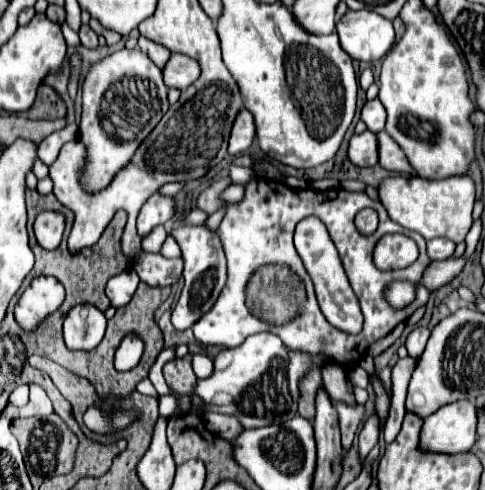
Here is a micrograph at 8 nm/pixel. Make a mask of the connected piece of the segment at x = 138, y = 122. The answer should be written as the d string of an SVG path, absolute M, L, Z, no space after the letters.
M137 48L113 52L89 70L83 82L83 114L79 124L79 140L89 150L81 178L85 190L97 192L105 188L113 180L113 174L129 162L141 140L169 110L167 92L163 72Z

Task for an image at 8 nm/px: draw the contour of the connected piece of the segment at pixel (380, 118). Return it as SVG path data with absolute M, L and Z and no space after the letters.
M375 98L371 102L367 102L361 110L361 120L367 124L367 128L371 132L381 132L385 128L387 122L387 114L385 114L385 106Z

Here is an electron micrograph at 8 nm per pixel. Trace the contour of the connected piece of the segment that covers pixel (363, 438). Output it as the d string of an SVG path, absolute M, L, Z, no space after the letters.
M371 412L359 432L359 454L361 454L361 460L369 454L369 450L377 444L379 440L379 416L377 412Z

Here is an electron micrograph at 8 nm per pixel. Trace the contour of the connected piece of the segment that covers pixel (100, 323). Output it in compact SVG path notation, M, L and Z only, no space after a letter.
M91 304L75 306L63 322L63 336L69 350L93 350L105 334L105 316Z

